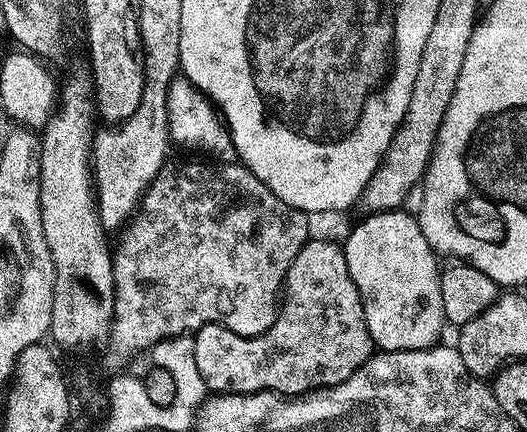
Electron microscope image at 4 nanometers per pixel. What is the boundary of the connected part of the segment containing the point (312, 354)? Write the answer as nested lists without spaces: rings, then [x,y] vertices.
[[[310,237],[305,247],[299,252],[299,256],[295,256],[295,260],[291,264],[291,268],[285,277],[285,285],[283,287],[283,301],[280,303],[277,311],[277,319],[275,324],[271,324],[271,328],[265,334],[260,334],[254,338],[247,336],[239,336],[235,332],[231,332],[226,326],[203,326],[200,330],[192,335],[194,340],[195,363],[199,368],[199,373],[206,382],[206,388],[214,395],[218,394],[257,394],[260,390],[271,390],[275,394],[282,396],[300,396],[315,390],[325,390],[328,386],[339,384],[343,380],[347,380],[347,376],[351,376],[362,364],[375,353],[375,347],[371,340],[371,332],[367,332],[367,320],[363,312],[363,304],[359,292],[355,288],[355,280],[351,280],[351,272],[347,272],[347,256],[345,255],[344,245],[340,241],[332,242],[329,238]]]

